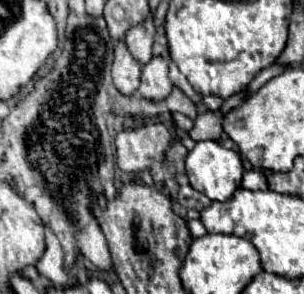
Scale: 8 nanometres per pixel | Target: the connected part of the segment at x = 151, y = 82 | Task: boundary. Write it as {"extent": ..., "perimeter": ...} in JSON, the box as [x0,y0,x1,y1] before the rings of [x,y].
{"extent":[138,57,172,101],"perimeter":[[[154,57],[142,67],[142,83],[138,93],[148,101],[162,101],[172,93],[172,83],[168,79],[168,63],[162,57]]]}

